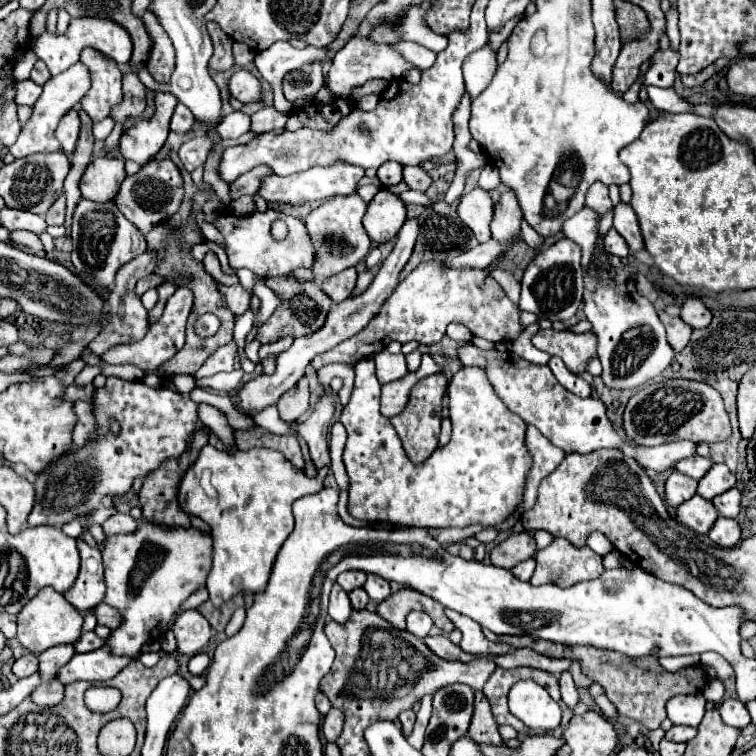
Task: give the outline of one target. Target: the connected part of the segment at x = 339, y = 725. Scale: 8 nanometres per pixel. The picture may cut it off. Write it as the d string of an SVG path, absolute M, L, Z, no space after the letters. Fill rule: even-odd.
M331 708L323 720L321 730L323 730L323 736L327 738L327 742L335 742L335 736L341 734L341 730L343 730L343 714L339 710Z

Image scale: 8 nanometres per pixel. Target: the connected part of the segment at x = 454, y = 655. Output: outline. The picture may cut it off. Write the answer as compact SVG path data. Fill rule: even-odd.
M427 636L425 638L427 646L433 648L433 652L441 658L447 658L447 660L461 660L461 662L469 662L469 660L475 660L479 656L471 656L467 652L463 652L457 644L453 644L447 636Z

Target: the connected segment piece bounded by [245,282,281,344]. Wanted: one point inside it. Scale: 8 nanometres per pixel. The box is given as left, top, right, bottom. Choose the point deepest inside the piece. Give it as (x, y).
(269, 300)

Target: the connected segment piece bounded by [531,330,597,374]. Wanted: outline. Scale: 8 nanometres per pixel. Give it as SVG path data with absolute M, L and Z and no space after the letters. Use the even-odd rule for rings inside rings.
M539 330L531 342L535 348L559 356L565 362L565 366L575 374L583 372L583 364L587 356L593 356L597 346L593 332L571 334L571 332L557 332L557 330Z

